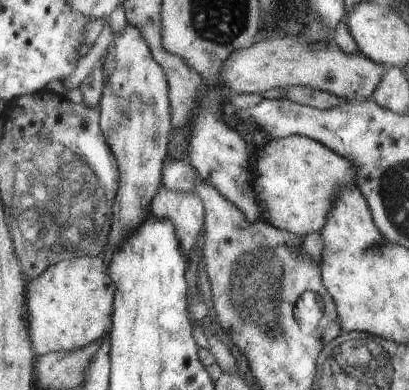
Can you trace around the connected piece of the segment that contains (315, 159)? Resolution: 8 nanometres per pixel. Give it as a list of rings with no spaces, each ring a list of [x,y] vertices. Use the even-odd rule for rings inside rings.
[[[290,135],[284,139],[268,138],[260,153],[253,155],[252,169],[256,177],[256,199],[264,209],[260,215],[262,221],[304,237],[324,227],[336,193],[342,187],[356,187],[358,165],[308,137]]]

